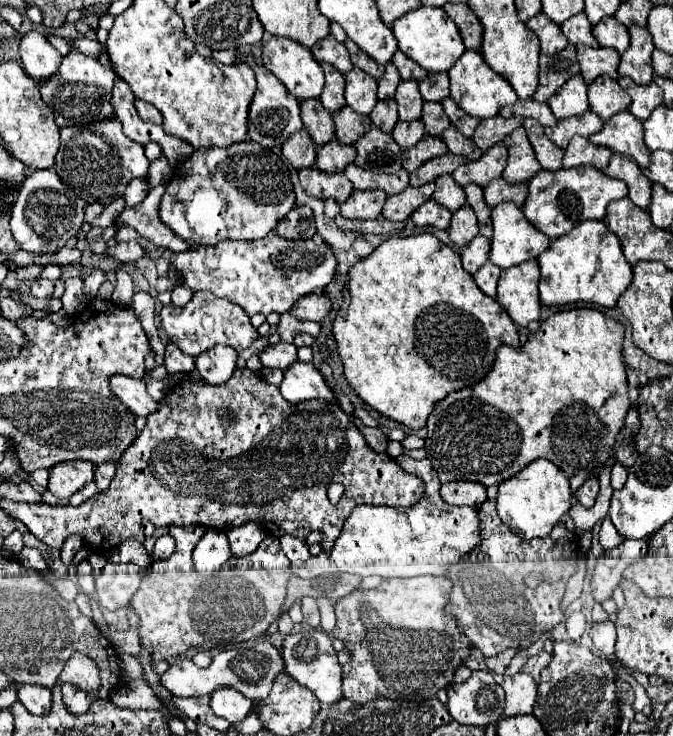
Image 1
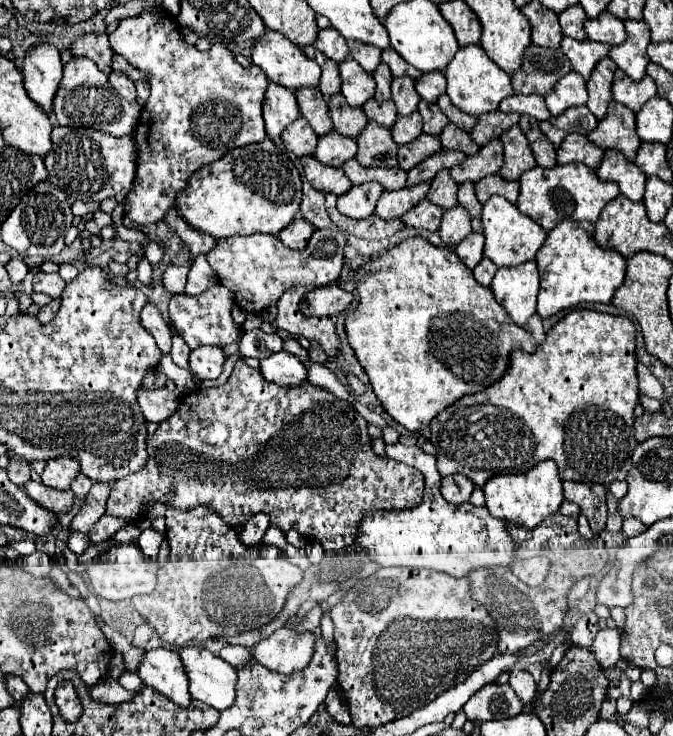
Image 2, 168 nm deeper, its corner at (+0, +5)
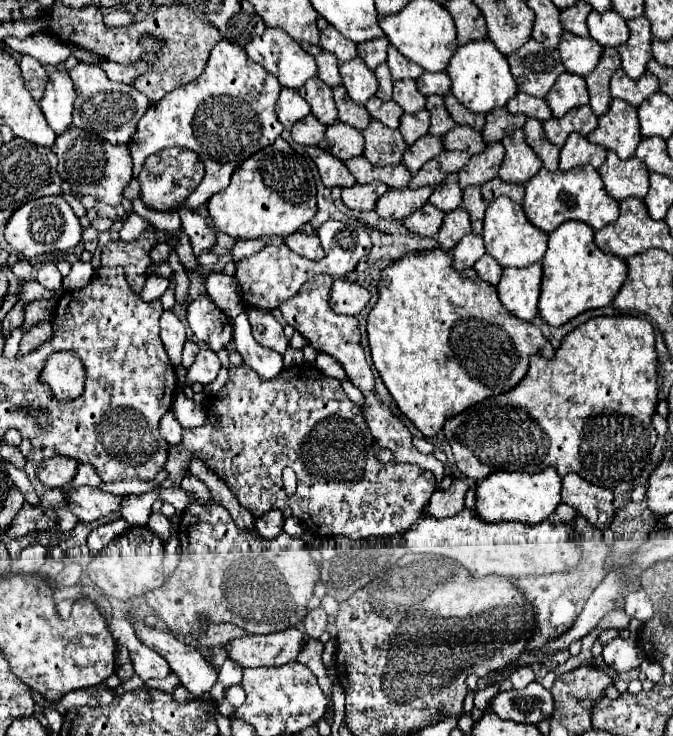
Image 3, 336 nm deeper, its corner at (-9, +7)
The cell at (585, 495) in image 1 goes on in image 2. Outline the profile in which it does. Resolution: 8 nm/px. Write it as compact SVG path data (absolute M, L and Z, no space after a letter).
M563 482L563 494L565 494L565 500L575 502L581 508L581 514L589 520L589 526L595 534L599 534L605 528L605 520L607 520L607 500L605 500L607 488L605 486Z

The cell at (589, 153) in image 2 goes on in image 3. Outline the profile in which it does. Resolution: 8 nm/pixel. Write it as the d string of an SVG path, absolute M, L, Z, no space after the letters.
M570 134L570 138L560 150L560 170L570 170L574 166L584 166L584 164L600 168L604 160L606 160L606 150L598 144L592 144L582 134Z

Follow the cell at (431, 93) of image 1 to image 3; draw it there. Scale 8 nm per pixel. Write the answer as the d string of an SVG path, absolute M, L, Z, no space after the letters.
M424 72L416 84L424 96L446 96L450 92L450 76L446 72Z

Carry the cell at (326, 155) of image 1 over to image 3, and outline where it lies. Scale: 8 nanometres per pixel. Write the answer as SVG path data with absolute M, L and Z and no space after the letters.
M334 122L332 126L326 128L324 140L318 144L322 150L330 152L332 156L340 158L342 162L362 156L364 150L364 136L360 130L344 124L344 122Z

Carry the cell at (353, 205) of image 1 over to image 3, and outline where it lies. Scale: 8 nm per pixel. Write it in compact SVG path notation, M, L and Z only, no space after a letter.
M370 182L370 184L354 184L350 188L342 188L342 202L350 208L350 210L362 210L362 212L370 212L376 208L378 198L388 190L388 186L384 182Z

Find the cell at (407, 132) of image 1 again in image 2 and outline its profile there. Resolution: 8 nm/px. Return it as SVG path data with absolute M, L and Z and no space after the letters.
M413 112L409 116L399 116L391 132L393 132L393 140L399 146L413 142L417 136L421 136L421 114Z

